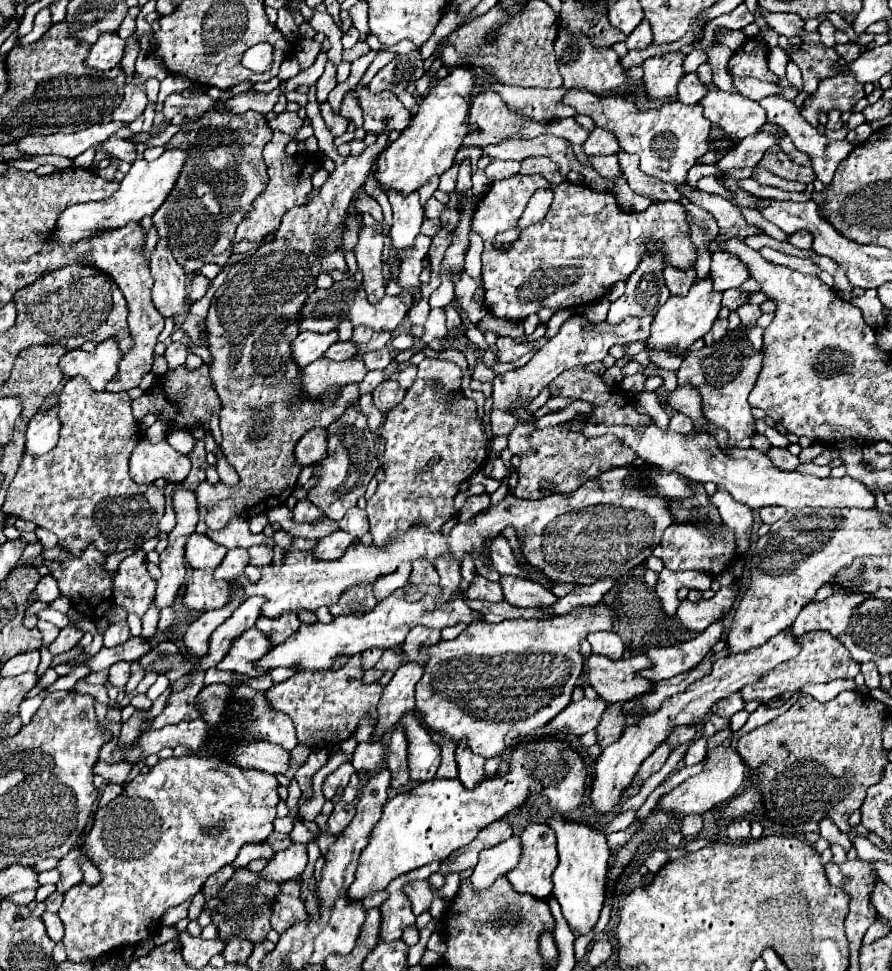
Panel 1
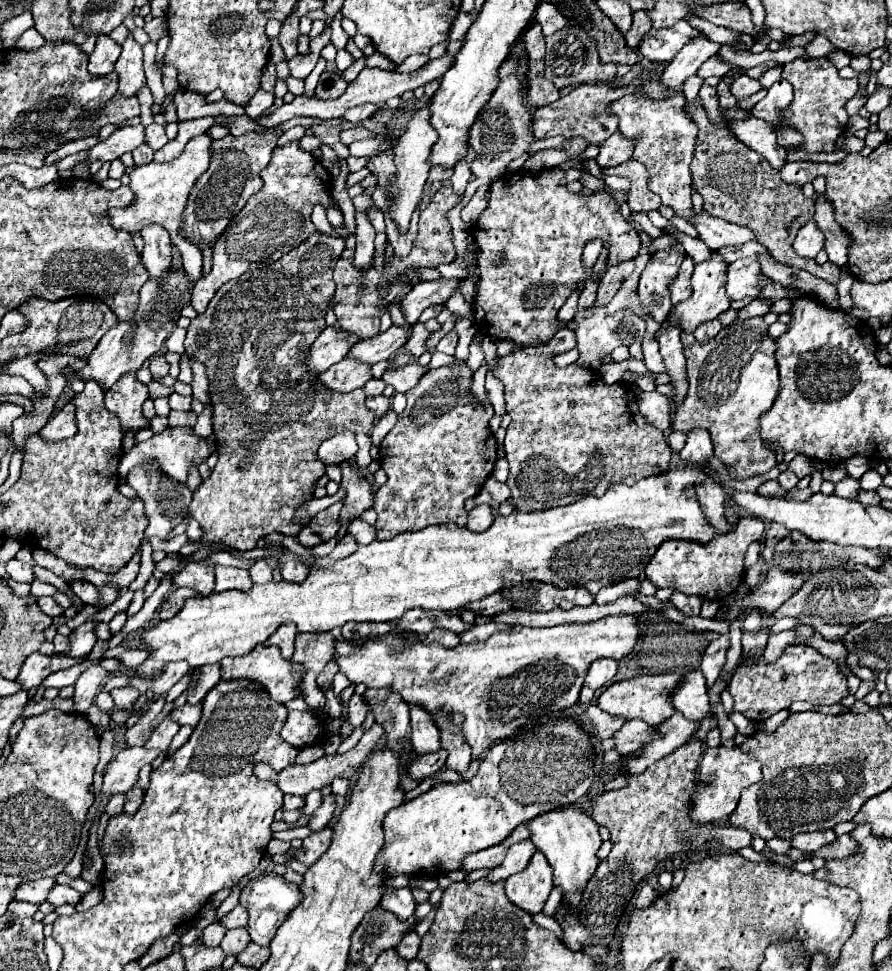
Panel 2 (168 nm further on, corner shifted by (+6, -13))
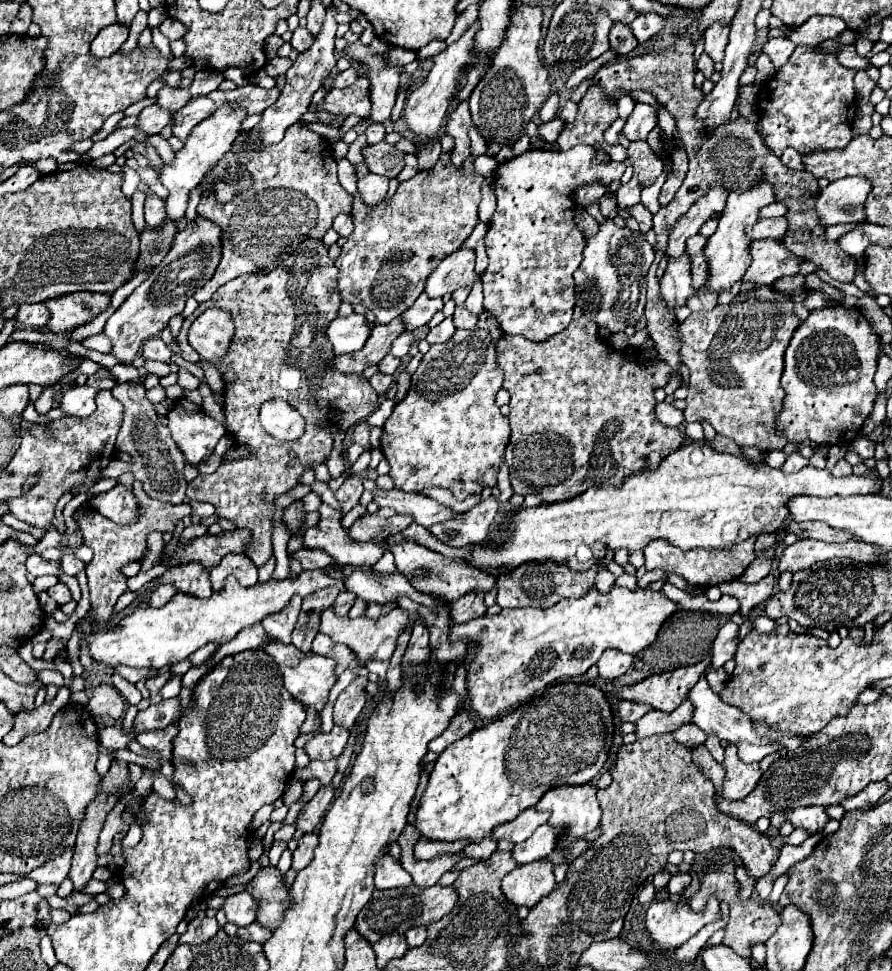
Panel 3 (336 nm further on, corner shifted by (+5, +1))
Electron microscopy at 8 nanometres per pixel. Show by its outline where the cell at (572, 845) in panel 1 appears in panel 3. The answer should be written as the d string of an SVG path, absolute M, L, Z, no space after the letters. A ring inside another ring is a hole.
M592 784L552 788L536 804L536 810L540 810L540 812L548 810L550 812L548 824L560 832L558 842L556 842L558 850L568 850L570 844L574 844L576 840L582 840L584 834L594 832L600 824L600 806L598 806L598 800L596 800L596 788Z

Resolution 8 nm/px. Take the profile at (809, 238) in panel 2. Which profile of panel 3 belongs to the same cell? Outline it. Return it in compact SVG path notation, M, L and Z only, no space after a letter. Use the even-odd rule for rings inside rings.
M858 176L830 182L822 188L816 200L816 216L820 218L820 224L830 226L864 220L864 198L868 196L868 190L868 180Z

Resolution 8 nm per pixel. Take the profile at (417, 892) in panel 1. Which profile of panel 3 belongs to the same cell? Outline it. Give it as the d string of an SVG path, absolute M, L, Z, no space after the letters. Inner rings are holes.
M384 858L384 862L380 862L380 866L376 868L376 878L374 884L378 890L386 890L386 888L406 888L412 886L412 876L392 858Z

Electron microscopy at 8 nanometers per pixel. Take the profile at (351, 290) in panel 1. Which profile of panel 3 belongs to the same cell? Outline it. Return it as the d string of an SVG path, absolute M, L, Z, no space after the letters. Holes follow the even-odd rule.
M456 250L454 254L446 256L438 268L426 278L424 292L430 298L438 298L450 294L464 286L474 286L478 274L474 270L474 252L472 250Z

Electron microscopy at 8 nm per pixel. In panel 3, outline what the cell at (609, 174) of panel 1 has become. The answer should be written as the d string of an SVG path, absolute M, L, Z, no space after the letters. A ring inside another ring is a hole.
M618 118L612 123L612 125L604 132L604 139L610 145L619 144L619 134L622 131L624 124L626 123L625 119Z

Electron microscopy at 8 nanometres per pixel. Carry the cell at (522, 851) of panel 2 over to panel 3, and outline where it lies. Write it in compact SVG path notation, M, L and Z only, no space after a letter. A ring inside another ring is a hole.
M542 824L528 840L514 846L512 858L518 864L528 864L546 858L554 850L554 846L556 846L556 830L552 830L552 826L548 824Z

